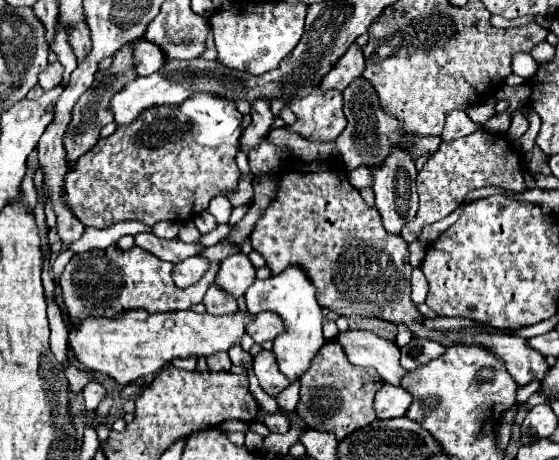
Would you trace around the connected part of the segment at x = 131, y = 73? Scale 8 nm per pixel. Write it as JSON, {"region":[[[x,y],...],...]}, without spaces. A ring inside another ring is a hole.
{"region":[[[127,42],[123,48],[119,48],[119,52],[115,52],[113,56],[113,66],[109,70],[105,70],[103,74],[95,76],[95,82],[91,84],[91,88],[77,100],[73,114],[71,114],[71,124],[67,126],[67,132],[63,136],[63,146],[65,146],[65,158],[67,158],[67,168],[71,170],[75,166],[75,160],[79,160],[79,156],[83,156],[85,152],[89,152],[97,142],[99,142],[99,132],[105,124],[113,122],[111,112],[109,112],[109,100],[115,92],[119,92],[127,82],[137,78],[135,72],[135,56],[131,52],[131,44],[135,42]]]}

